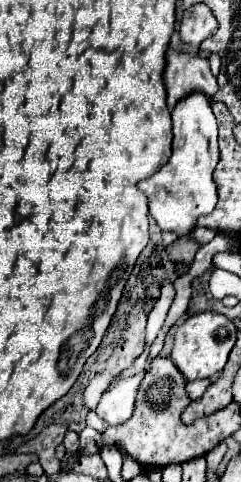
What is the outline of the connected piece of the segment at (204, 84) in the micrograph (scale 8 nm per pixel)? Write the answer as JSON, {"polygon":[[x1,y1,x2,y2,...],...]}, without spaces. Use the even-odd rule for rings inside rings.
{"polygon":[[169,50,167,68,163,76,167,88,167,104,171,110,179,100,189,96,191,92,203,92,209,98,219,92,217,78,209,70,209,60,201,56]]}

